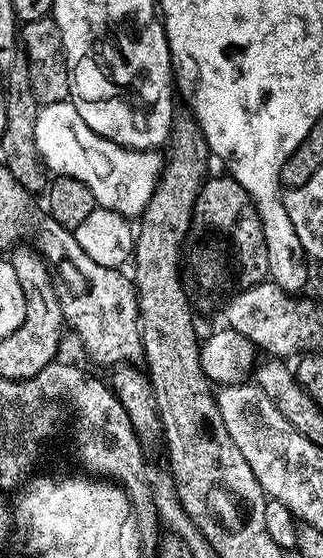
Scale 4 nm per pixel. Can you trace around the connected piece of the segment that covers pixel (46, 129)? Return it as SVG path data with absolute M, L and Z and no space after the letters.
M70 99L39 108L36 119L36 145L43 165L51 174L80 179L80 183L84 183L84 187L92 191L95 202L101 208L120 213L128 219L137 218L154 200L154 192L158 182L162 180L163 154L161 152L145 153L142 149L125 149L122 146L125 144L103 135L97 128L94 130L85 119L87 120L83 110Z

